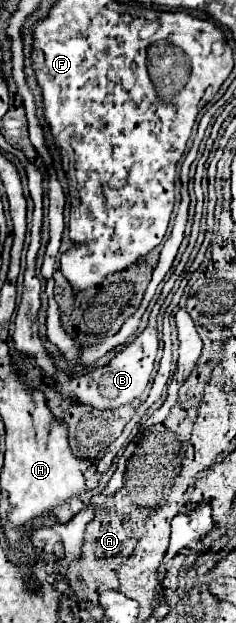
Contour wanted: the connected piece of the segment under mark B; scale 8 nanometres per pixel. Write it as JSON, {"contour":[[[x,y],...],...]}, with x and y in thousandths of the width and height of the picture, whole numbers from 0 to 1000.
{"contour":[[[653,490],[653,496],[636,499],[636,515],[627,515],[627,525],[492,573],[475,576],[458,586],[441,589],[415,589],[364,602],[339,602],[339,605],[305,605],[305,599],[280,599],[280,596],[246,596],[229,592],[229,586],[203,586],[203,570],[195,567],[144,567],[144,589],[169,592],[178,599],[220,599],[220,608],[237,615],[237,624],[246,631],[263,634],[297,634],[314,647],[347,647],[347,650],[381,650],[398,657],[492,657],[492,653],[517,653],[568,640],[585,640],[636,605],[644,605],[644,592],[653,592],[653,576],[661,576],[661,567],[669,567],[669,531],[661,531],[661,506],[669,506],[669,496],[678,490]]]}

